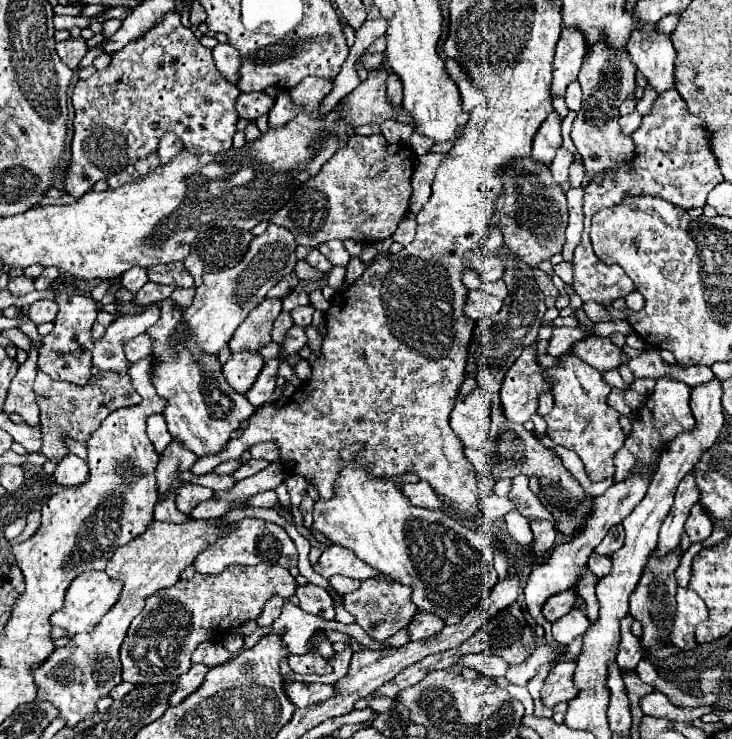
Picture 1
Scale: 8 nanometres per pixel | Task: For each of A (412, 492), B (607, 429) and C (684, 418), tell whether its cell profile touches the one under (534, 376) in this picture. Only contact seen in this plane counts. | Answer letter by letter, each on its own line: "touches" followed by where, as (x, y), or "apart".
A: apart
B: touches (545, 379)
C: apart

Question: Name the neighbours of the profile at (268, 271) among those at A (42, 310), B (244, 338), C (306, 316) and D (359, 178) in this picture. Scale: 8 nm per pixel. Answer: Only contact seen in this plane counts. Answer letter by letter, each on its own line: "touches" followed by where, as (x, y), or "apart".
A: apart
B: touches (244, 319)
C: apart
D: touches (286, 229)

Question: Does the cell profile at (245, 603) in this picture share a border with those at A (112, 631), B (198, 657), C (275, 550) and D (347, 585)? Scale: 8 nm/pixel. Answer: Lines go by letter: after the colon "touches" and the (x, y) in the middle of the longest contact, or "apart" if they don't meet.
A: touches (133, 619)
B: touches (198, 644)
C: touches (243, 564)
D: apart

